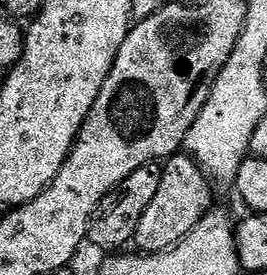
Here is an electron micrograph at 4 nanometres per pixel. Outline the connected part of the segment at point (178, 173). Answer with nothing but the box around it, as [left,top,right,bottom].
[135,153,215,255]

